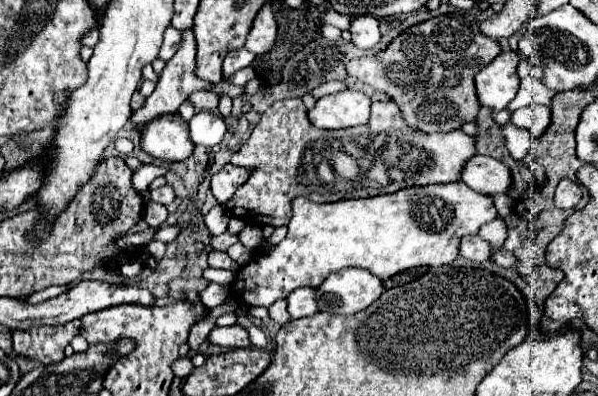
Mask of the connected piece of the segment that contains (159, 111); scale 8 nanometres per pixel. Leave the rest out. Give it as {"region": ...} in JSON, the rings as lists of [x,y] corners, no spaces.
{"region":[[[186,29],[186,31],[184,31],[184,39],[182,39],[182,43],[180,43],[180,49],[178,49],[178,53],[166,63],[166,67],[164,67],[164,71],[162,71],[162,75],[160,75],[160,81],[158,81],[154,93],[152,93],[150,97],[146,97],[146,103],[144,103],[138,111],[132,113],[132,117],[130,117],[132,127],[138,131],[138,127],[148,125],[152,119],[156,119],[156,117],[160,117],[160,115],[176,113],[178,107],[180,107],[180,103],[182,103],[186,97],[190,97],[196,89],[210,90],[213,84],[211,84],[210,81],[202,81],[202,79],[194,77],[194,69],[196,69],[196,41],[194,41],[192,29]]]}

